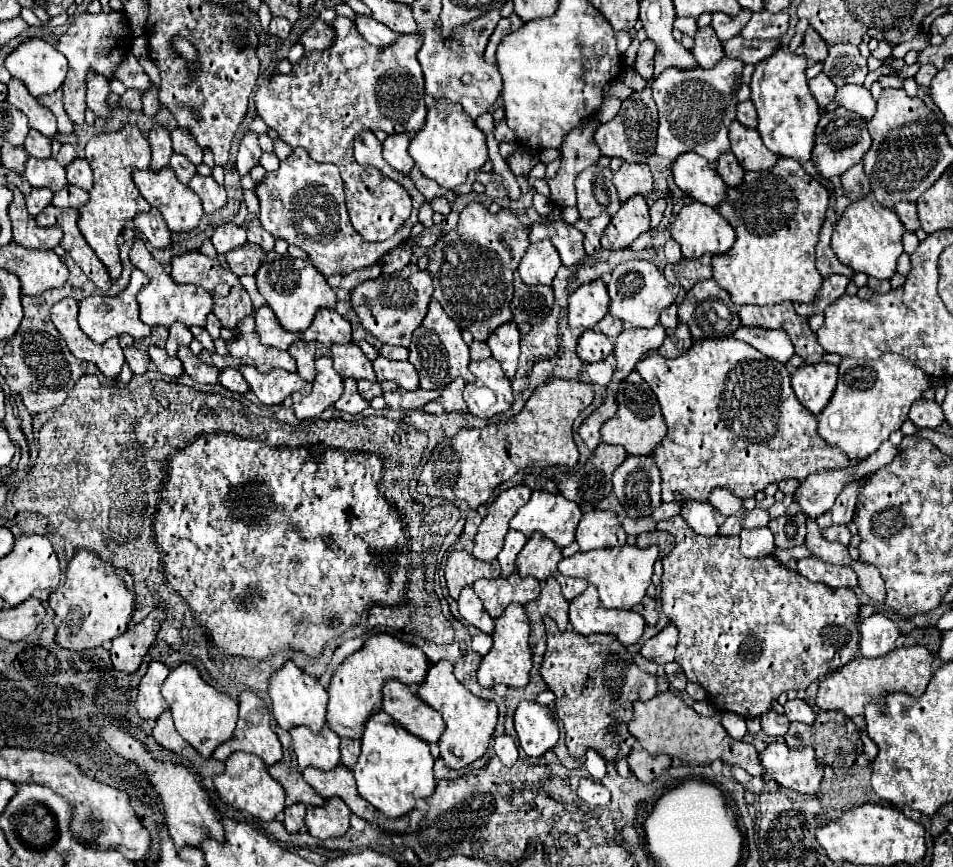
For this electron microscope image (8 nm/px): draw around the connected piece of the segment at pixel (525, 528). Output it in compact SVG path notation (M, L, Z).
M537 489L531 493L529 503L525 503L511 519L509 527L521 531L525 537L539 531L563 549L575 541L573 535L579 519L581 509L577 503L565 499L563 495Z

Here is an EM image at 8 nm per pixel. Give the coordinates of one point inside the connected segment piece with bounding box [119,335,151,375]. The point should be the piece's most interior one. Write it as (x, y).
(138, 360)

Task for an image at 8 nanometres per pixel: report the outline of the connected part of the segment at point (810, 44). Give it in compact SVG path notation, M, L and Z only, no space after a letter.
M809 27L803 35L803 55L811 61L825 61L827 59L827 43L823 43L823 39L819 39L819 33Z

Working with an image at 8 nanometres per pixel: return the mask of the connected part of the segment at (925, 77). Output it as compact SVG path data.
M921 65L921 69L919 69L917 75L915 75L915 81L917 81L921 87L929 87L931 79L935 77L935 73L937 73L937 69L935 69L933 65Z

